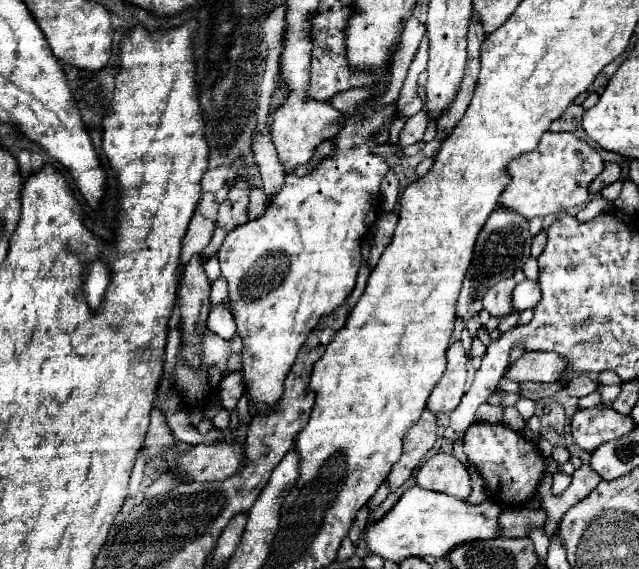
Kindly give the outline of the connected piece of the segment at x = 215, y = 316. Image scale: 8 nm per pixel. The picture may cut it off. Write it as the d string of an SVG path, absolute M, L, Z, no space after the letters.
M222 302L218 306L214 306L210 310L210 316L208 316L208 330L216 332L218 336L222 338L234 338L236 336L236 324L234 324L234 318L228 310L228 306Z

